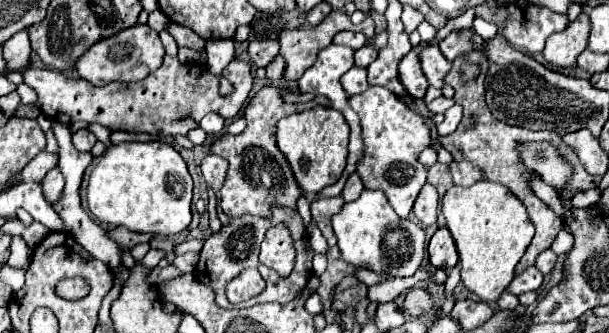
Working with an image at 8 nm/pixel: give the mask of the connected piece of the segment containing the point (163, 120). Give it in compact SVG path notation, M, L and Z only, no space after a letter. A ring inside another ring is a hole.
M163 57L163 63L157 71L145 77L139 83L109 83L105 87L95 87L85 83L79 77L67 77L55 69L27 69L23 73L25 83L35 89L39 95L39 109L47 117L59 123L99 123L111 131L129 131L129 133L149 133L155 137L175 137L187 135L191 129L199 127L199 121L207 113L219 113L223 119L237 117L239 109L249 97L253 87L253 77L247 61L233 59L223 73L217 77L205 65L187 65L179 63L177 57ZM227 77L235 85L235 93L229 97L219 95L217 81Z

